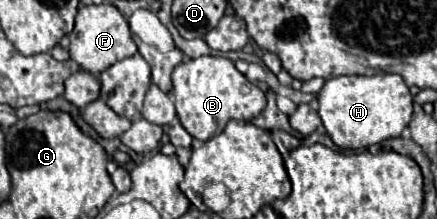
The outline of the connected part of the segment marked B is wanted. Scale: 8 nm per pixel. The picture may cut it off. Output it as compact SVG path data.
M203 55L179 63L173 71L173 101L181 125L193 139L199 141L207 141L219 135L229 119L251 121L265 109L263 91L249 83L245 75L235 69L233 61L219 55Z

